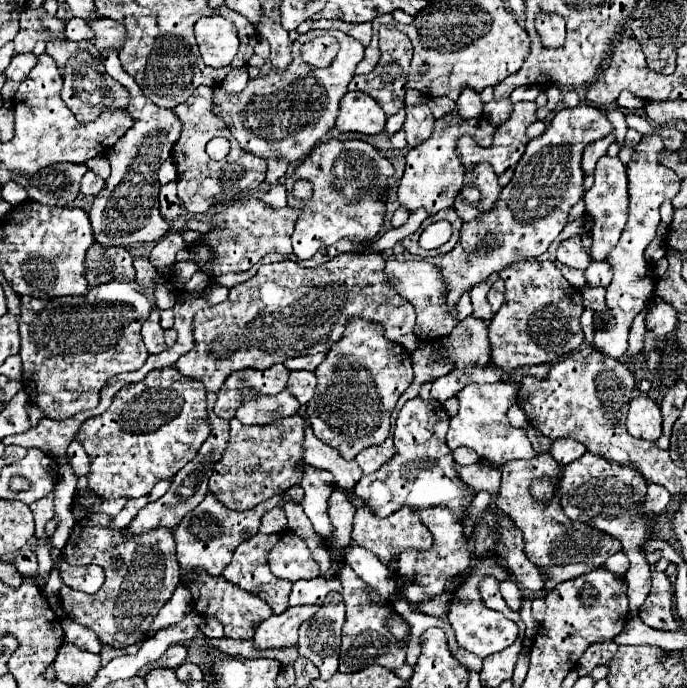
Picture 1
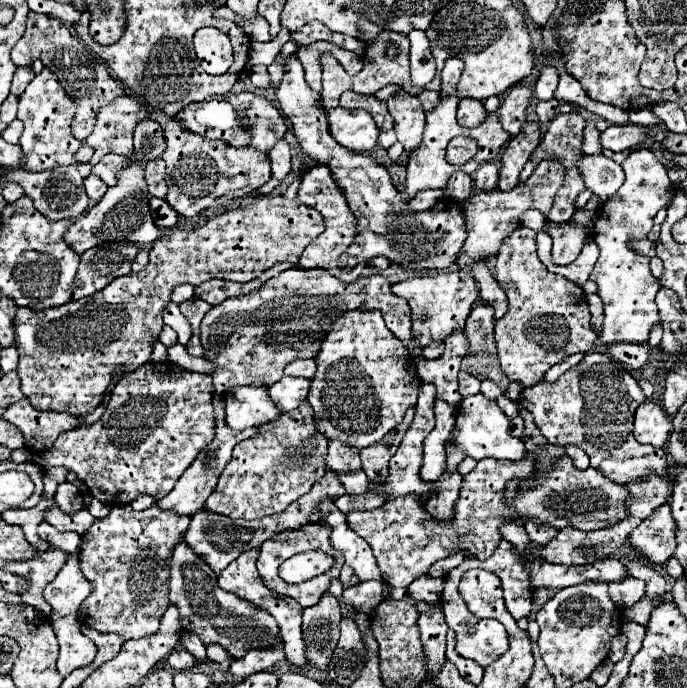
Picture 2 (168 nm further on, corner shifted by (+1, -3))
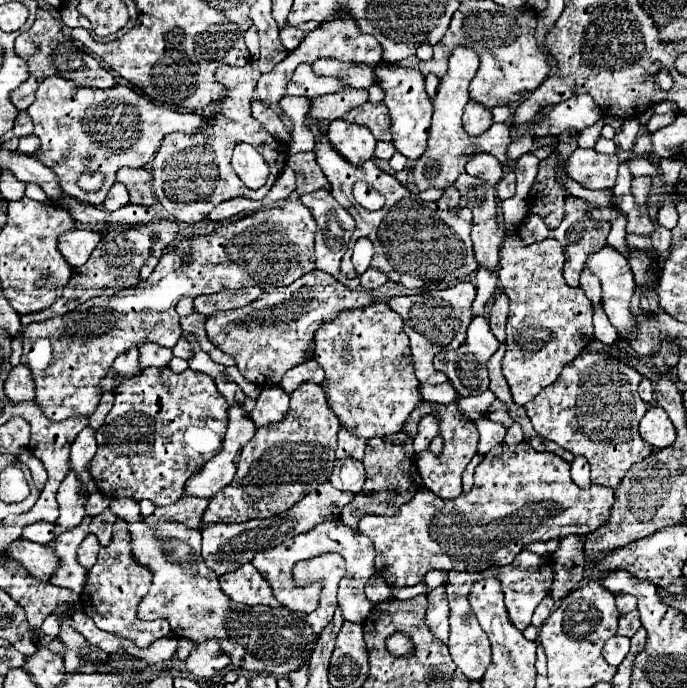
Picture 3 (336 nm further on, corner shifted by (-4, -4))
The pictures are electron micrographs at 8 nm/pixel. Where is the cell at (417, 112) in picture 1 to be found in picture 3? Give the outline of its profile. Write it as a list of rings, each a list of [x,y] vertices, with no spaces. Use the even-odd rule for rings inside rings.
[[[381,62],[377,68],[377,84],[385,92],[385,104],[389,108],[389,118],[393,126],[393,146],[409,160],[417,160],[427,148],[427,130],[431,124],[433,104],[425,92],[425,78],[415,68],[403,68],[389,62]]]

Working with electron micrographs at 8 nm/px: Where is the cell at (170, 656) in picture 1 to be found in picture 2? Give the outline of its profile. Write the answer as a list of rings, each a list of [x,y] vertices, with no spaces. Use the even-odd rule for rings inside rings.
[[[174,649],[174,651],[168,655],[166,663],[168,663],[174,671],[184,671],[184,669],[190,669],[190,667],[196,663],[196,659],[194,659],[194,655],[190,655],[186,649]]]

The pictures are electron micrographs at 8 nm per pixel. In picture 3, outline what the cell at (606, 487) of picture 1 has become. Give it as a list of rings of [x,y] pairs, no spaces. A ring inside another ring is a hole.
[[[527,442],[515,446],[499,444],[489,450],[477,466],[475,484],[469,494],[461,494],[455,500],[443,500],[431,494],[431,490],[421,488],[419,494],[403,504],[395,516],[363,516],[359,532],[373,542],[377,574],[383,576],[389,586],[415,586],[423,582],[429,570],[483,572],[493,566],[507,566],[531,542],[547,542],[571,534],[587,536],[607,522],[609,510],[615,502],[613,490],[595,484],[583,490],[571,480],[569,468],[571,466],[557,454],[535,452]]]

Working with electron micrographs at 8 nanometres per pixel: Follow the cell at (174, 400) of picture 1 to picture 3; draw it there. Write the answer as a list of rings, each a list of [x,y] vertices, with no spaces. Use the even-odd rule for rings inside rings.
[[[165,366],[165,368],[147,368],[147,370],[143,370],[141,374],[133,376],[131,380],[121,382],[121,384],[113,390],[113,394],[115,394],[115,404],[113,404],[113,408],[111,408],[105,424],[103,424],[103,426],[97,430],[97,434],[95,434],[99,446],[97,446],[97,454],[93,456],[91,468],[89,468],[93,480],[97,482],[99,490],[101,490],[105,496],[109,496],[109,498],[135,498],[135,500],[147,498],[147,500],[151,500],[155,506],[175,504],[175,502],[183,496],[183,488],[185,488],[185,482],[189,480],[189,476],[193,476],[207,460],[211,460],[211,458],[221,450],[223,438],[225,438],[225,432],[227,432],[227,408],[229,408],[229,404],[227,404],[225,398],[217,392],[215,382],[213,382],[211,376],[207,376],[207,374],[203,374],[203,372],[197,372],[197,370],[191,370],[191,368],[185,370],[183,374],[171,372],[171,368],[167,368],[167,366]]]

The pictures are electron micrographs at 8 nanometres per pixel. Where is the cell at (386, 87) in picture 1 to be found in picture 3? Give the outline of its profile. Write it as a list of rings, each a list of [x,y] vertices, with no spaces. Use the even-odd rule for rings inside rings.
[[[365,102],[363,106],[349,110],[343,116],[343,120],[367,126],[377,140],[391,142],[391,130],[389,130],[391,122],[389,122],[389,114],[387,114],[387,106],[383,102],[379,102],[379,104]]]

